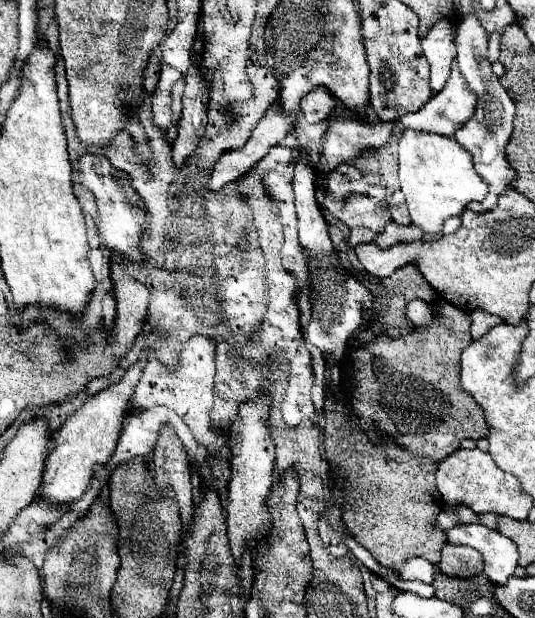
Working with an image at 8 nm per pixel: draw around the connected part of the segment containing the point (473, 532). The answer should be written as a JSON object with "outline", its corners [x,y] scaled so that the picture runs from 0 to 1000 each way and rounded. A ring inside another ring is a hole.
{"outline":[[[879,846],[875,853],[852,850],[834,869],[841,879],[879,882],[901,895],[905,927],[920,943],[942,947],[968,917],[968,885],[961,885],[961,875],[897,846]]]}

